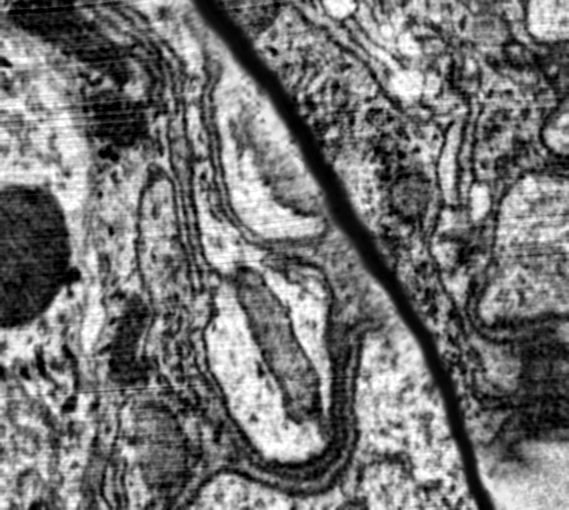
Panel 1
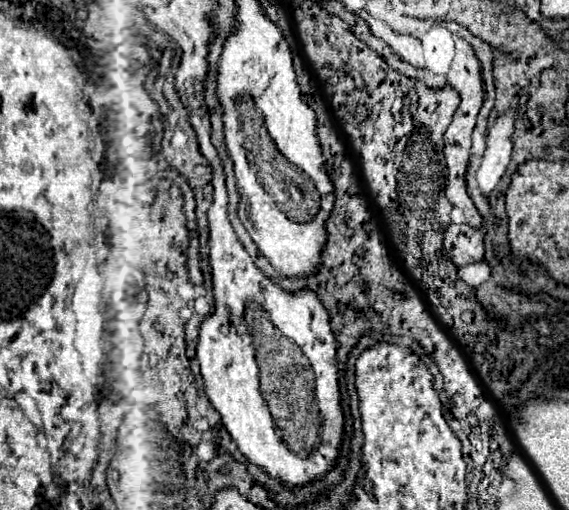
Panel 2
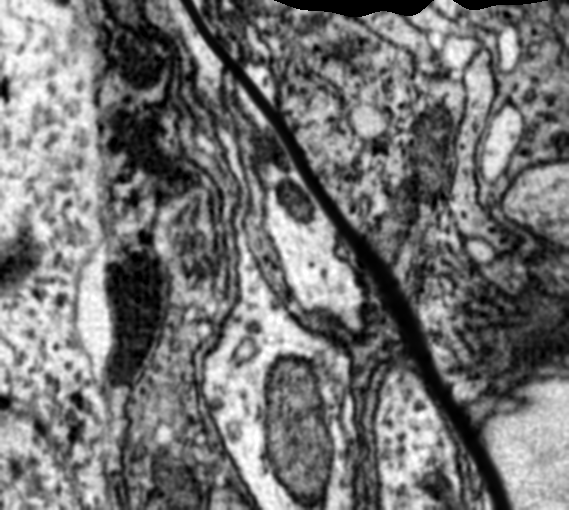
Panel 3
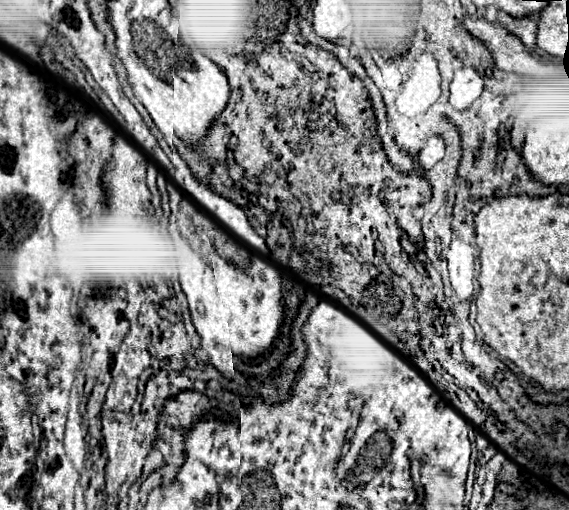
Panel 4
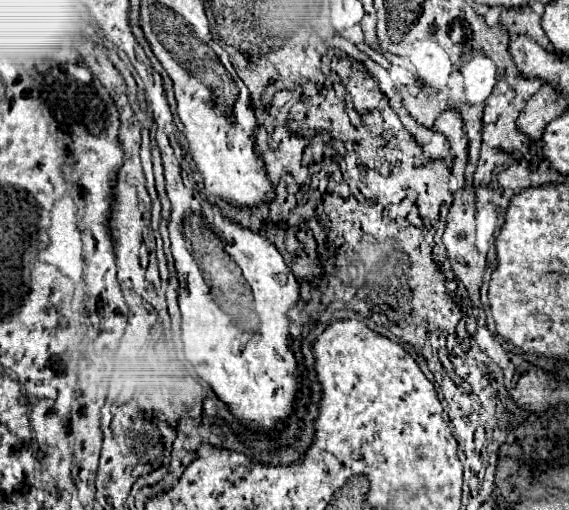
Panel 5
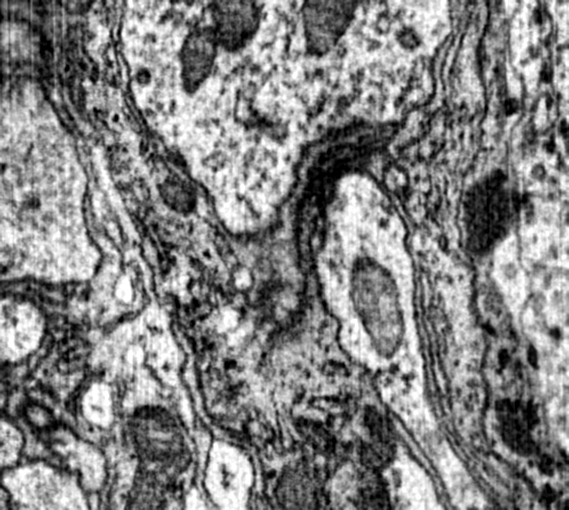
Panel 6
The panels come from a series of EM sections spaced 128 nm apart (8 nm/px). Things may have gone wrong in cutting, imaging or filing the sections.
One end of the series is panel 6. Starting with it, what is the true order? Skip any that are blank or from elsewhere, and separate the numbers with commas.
6, 4, 5, 1, 2, 3

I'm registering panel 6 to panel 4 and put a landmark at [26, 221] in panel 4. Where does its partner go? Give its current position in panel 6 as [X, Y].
[548, 306]

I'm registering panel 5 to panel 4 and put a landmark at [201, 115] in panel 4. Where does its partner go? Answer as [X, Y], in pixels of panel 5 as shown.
[211, 114]

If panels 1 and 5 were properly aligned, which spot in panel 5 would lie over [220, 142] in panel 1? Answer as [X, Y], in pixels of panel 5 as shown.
[199, 147]

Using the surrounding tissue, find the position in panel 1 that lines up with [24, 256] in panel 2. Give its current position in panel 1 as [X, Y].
[32, 249]

